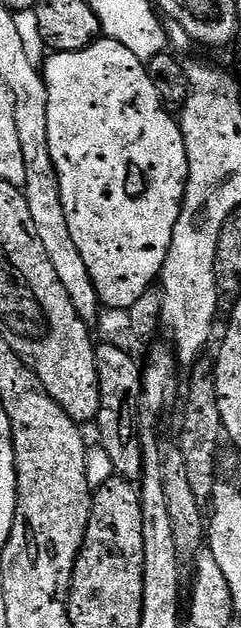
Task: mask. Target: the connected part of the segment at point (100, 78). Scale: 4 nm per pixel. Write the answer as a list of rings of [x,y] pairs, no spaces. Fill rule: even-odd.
[[[100,39],[81,51],[52,52],[44,60],[41,72],[49,95],[49,155],[53,155],[53,167],[59,176],[59,198],[65,211],[65,223],[69,223],[69,235],[73,235],[73,243],[77,243],[77,251],[81,251],[85,267],[89,267],[89,279],[93,279],[93,287],[97,287],[100,306],[107,308],[108,305],[111,309],[126,311],[160,280],[178,215],[182,211],[189,159],[186,158],[185,139],[182,137],[180,122],[168,112],[163,100],[157,95],[157,87],[153,87],[153,79],[149,79],[145,62],[137,59],[137,55],[129,51],[129,47],[121,47],[121,43],[116,41]]]

